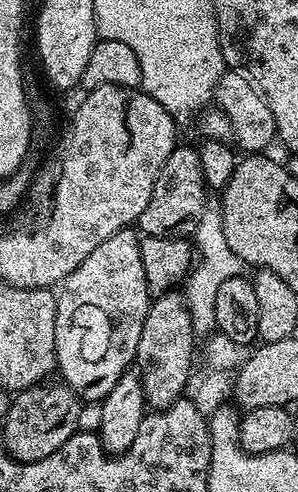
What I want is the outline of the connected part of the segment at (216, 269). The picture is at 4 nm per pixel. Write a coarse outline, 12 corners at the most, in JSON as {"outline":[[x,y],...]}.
{"outline":[[222,205],[195,225],[198,262],[183,295],[196,335],[216,331],[218,289],[243,265],[227,244]]}

